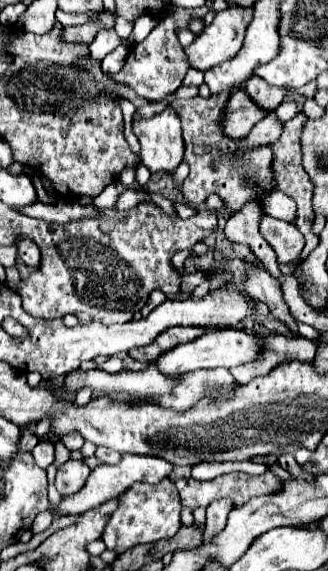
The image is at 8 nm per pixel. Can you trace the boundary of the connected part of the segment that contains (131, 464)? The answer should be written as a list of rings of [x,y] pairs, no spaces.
[[[124,453],[122,459],[120,459],[120,463],[116,463],[116,465],[106,465],[106,463],[98,465],[98,467],[90,473],[86,485],[78,491],[78,495],[62,497],[58,511],[60,511],[60,515],[86,513],[90,507],[96,507],[96,505],[100,505],[100,503],[104,503],[104,501],[108,501],[108,499],[112,499],[112,497],[122,495],[130,485],[134,485],[134,483],[138,483],[138,481],[158,483],[158,481],[162,481],[164,477],[170,477],[170,473],[172,473],[172,463],[166,461],[166,459],[152,457],[152,455],[132,455],[132,453]]]

